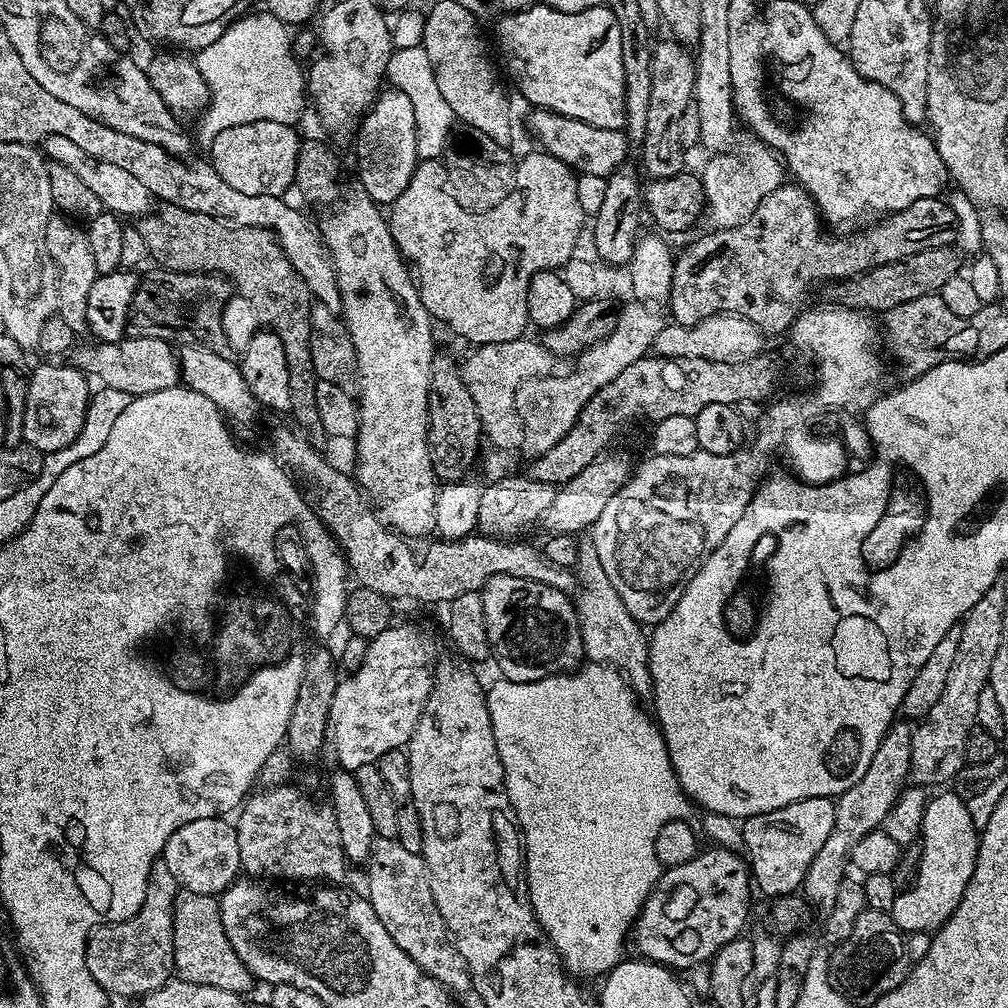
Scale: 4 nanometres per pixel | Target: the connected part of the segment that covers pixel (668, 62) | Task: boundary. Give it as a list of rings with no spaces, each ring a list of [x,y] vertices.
[[[667,38],[655,45],[652,49],[652,73],[650,74],[650,110],[646,117],[646,138],[642,145],[644,151],[644,168],[649,172],[649,177],[668,179],[685,171],[686,150],[680,141],[680,127],[682,114],[686,114],[686,106],[693,103],[692,91],[696,85],[696,57],[685,45],[675,38]]]

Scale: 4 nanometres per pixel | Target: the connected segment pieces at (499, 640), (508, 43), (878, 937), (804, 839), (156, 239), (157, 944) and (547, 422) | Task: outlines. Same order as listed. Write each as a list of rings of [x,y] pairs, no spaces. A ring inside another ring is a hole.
[[[495,576],[486,582],[480,592],[482,610],[486,614],[486,634],[491,659],[496,659],[500,667],[499,675],[506,680],[519,684],[541,680],[571,672],[581,667],[585,659],[584,643],[576,617],[576,605],[570,599],[569,593],[560,592],[557,588],[546,586],[542,582],[534,582],[526,578],[513,576]]]
[[[539,2],[533,8],[522,8],[518,12],[509,12],[499,17],[496,24],[496,44],[504,55],[504,64],[508,67],[507,79],[516,83],[516,88],[537,109],[546,112],[557,112],[566,118],[578,118],[582,122],[590,122],[590,126],[598,126],[602,130],[621,130],[624,126],[624,71],[622,70],[622,33],[618,30],[618,18],[614,18],[611,7],[601,6],[582,10],[581,12],[563,12],[550,6],[542,6]]]
[[[865,907],[854,922],[854,930],[841,944],[831,949],[828,970],[832,985],[857,1005],[871,1006],[875,1000],[894,990],[910,971],[910,948],[905,933],[887,912]]]
[[[819,796],[787,804],[766,814],[749,816],[743,821],[742,848],[759,891],[761,888],[771,898],[779,898],[793,895],[803,885],[806,870],[810,862],[814,862],[814,854],[822,850],[822,842],[826,842],[830,830],[834,830],[835,809],[835,803],[829,797]]]
[[[161,203],[155,210],[149,211],[147,214],[139,217],[138,227],[142,238],[146,238],[146,246],[148,247],[149,257],[153,261],[162,260],[164,264],[172,265],[173,268],[220,268],[227,272],[233,272],[236,275],[237,280],[240,283],[238,287],[238,294],[242,298],[246,298],[246,302],[250,302],[250,306],[256,308],[256,315],[258,317],[259,323],[263,325],[265,329],[274,334],[278,334],[278,338],[282,338],[282,351],[286,353],[286,371],[288,377],[290,378],[290,416],[291,419],[295,420],[297,424],[302,426],[302,430],[308,432],[308,437],[312,440],[313,444],[320,446],[323,445],[323,441],[326,440],[326,435],[322,428],[322,424],[319,421],[318,407],[315,405],[315,386],[318,381],[317,376],[314,371],[314,361],[310,358],[310,310],[314,303],[314,297],[310,289],[307,288],[306,282],[303,281],[302,275],[298,274],[298,270],[290,264],[290,260],[283,252],[282,246],[276,240],[276,236],[270,229],[264,228],[237,228],[235,226],[226,226],[225,221],[217,220],[215,216],[210,214],[198,214],[194,210],[186,210],[185,208],[180,208],[177,204],[166,204]]]
[[[163,862],[156,863],[152,867],[148,898],[142,902],[138,914],[117,924],[102,924],[88,936],[86,966],[94,982],[98,982],[98,986],[102,986],[113,997],[140,998],[173,979],[172,929],[168,926],[156,928],[156,920],[152,917],[152,908],[156,912],[167,913],[172,907],[173,893],[168,893],[163,884],[167,876],[167,866]]]
[[[633,299],[623,309],[619,309],[616,325],[605,340],[592,344],[579,353],[581,360],[577,372],[568,372],[565,376],[551,374],[527,381],[516,392],[515,410],[520,415],[521,428],[524,431],[523,454],[528,458],[535,458],[546,454],[550,446],[554,446],[578,422],[582,410],[590,398],[606,382],[618,378],[626,366],[638,362],[638,358],[649,355],[653,351],[653,344],[659,332],[666,325],[666,320],[655,312],[655,307]]]

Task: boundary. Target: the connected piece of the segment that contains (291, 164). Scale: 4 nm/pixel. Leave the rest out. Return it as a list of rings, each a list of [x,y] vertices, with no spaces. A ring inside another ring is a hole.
[[[246,122],[242,126],[230,126],[230,130],[222,130],[210,146],[212,168],[222,182],[242,194],[283,197],[296,179],[301,142],[296,130],[293,125],[282,122]]]

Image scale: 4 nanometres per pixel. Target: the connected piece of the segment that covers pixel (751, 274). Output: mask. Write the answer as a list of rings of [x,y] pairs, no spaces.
[[[785,182],[778,190],[766,194],[766,198],[758,202],[758,210],[754,210],[754,214],[750,214],[746,222],[733,228],[708,230],[705,236],[700,236],[693,244],[686,245],[681,256],[679,253],[675,257],[672,293],[667,298],[667,303],[672,304],[671,319],[675,323],[682,327],[694,327],[696,323],[710,318],[711,315],[731,312],[756,324],[761,332],[769,337],[776,336],[779,332],[787,333],[805,307],[804,299],[807,298],[808,291],[819,280],[843,282],[878,266],[910,258],[910,254],[930,250],[930,246],[955,245],[958,218],[954,218],[954,210],[948,205],[947,199],[940,196],[918,198],[918,202],[877,219],[880,220],[877,224],[869,223],[847,234],[824,237],[820,233],[820,209],[803,188],[791,183]]]

